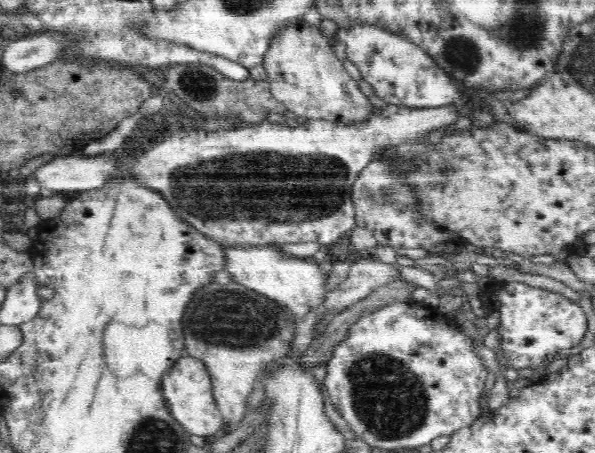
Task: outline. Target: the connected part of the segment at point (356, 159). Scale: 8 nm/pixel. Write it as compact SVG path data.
M389 103L371 114L369 119L353 124L313 120L295 128L265 120L259 125L211 133L184 127L165 135L153 148L147 147L136 154L121 151L97 157L57 157L47 165L41 165L35 177L41 188L72 195L102 189L116 178L129 176L143 188L160 193L181 220L216 241L224 250L306 242L326 247L337 243L346 231L358 226L352 188L366 165L380 159L380 154L386 148L427 141L430 131L447 129L457 122L459 114L458 107L451 103L435 108L411 108Z

